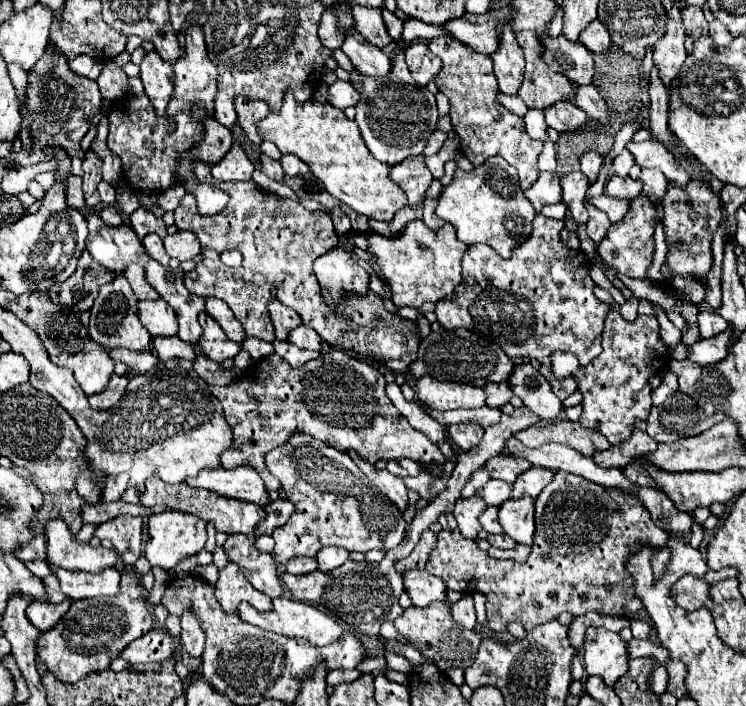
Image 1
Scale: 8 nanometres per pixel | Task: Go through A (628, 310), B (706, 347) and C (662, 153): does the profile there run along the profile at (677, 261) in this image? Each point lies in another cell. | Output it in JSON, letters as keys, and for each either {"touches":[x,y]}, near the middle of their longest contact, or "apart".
{"A":"apart","B":"apart","C":{"touches":[679,186]}}

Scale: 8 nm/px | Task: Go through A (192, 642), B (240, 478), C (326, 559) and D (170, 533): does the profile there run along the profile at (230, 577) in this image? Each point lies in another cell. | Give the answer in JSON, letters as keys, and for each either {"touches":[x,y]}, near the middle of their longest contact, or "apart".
{"A":"apart","B":"apart","C":"apart","D":"apart"}

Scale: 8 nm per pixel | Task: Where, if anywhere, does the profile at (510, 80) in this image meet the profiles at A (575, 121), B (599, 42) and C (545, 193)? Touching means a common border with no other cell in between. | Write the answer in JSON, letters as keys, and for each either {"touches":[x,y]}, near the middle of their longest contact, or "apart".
{"A":"apart","B":"apart","C":"apart"}

